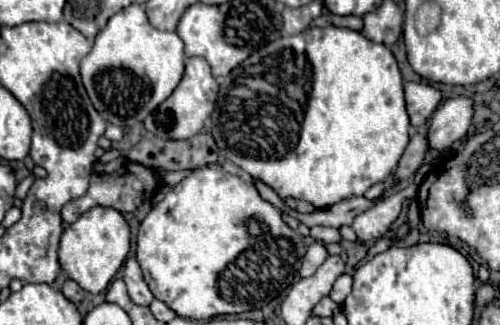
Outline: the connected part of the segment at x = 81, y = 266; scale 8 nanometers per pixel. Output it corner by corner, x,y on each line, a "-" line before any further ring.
93,207
83,213
73,225
69,225
61,235
59,245
59,263
67,275
77,281
89,293
101,293
113,281
121,269
129,249
131,249
131,231
125,217
111,207

